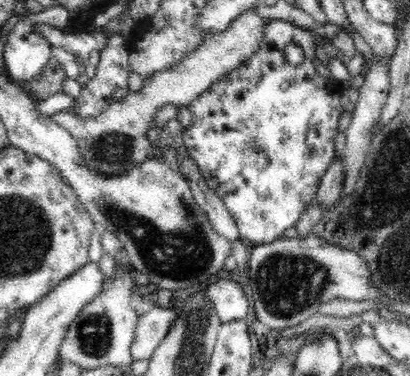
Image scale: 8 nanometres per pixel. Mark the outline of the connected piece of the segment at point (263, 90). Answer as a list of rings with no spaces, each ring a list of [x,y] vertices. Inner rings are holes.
[[[272,20],[265,27],[265,36],[261,40],[261,46],[255,50],[249,60],[243,62],[235,71],[227,74],[225,78],[215,82],[204,93],[201,93],[191,104],[188,109],[192,112],[193,124],[182,132],[183,144],[188,149],[191,158],[201,169],[201,175],[207,179],[207,184],[215,194],[225,203],[230,216],[235,220],[235,225],[239,231],[240,240],[251,245],[272,243],[283,235],[287,228],[295,227],[305,207],[315,198],[319,182],[335,159],[335,137],[339,128],[339,118],[344,109],[341,105],[341,92],[344,90],[336,81],[325,79],[315,70],[313,58],[317,50],[317,40],[315,35],[309,30],[299,27],[285,20]],[[287,44],[297,44],[301,46],[304,52],[304,60],[299,66],[291,66],[285,59],[283,47]]]

